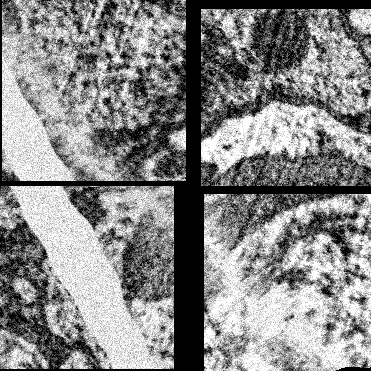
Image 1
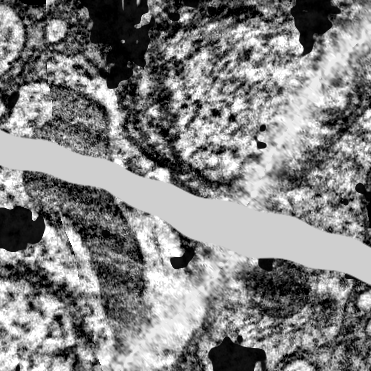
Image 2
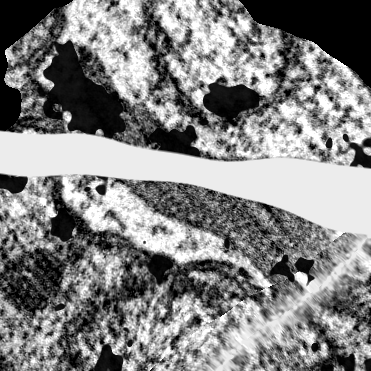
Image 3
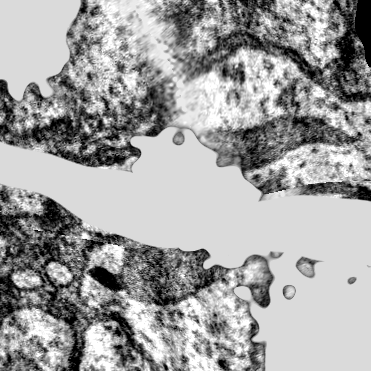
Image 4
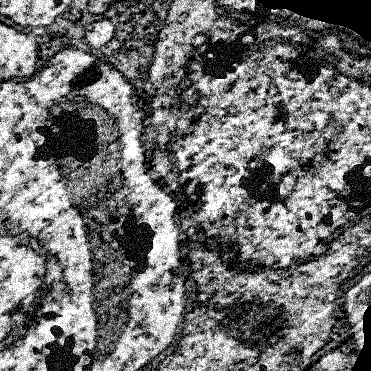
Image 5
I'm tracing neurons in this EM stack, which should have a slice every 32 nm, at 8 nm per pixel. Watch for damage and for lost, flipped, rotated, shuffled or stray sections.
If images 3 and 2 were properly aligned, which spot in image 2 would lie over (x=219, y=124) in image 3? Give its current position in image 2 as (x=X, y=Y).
(x=61, y=295)

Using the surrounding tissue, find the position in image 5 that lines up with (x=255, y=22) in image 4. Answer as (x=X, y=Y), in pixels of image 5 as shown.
(x=207, y=313)

